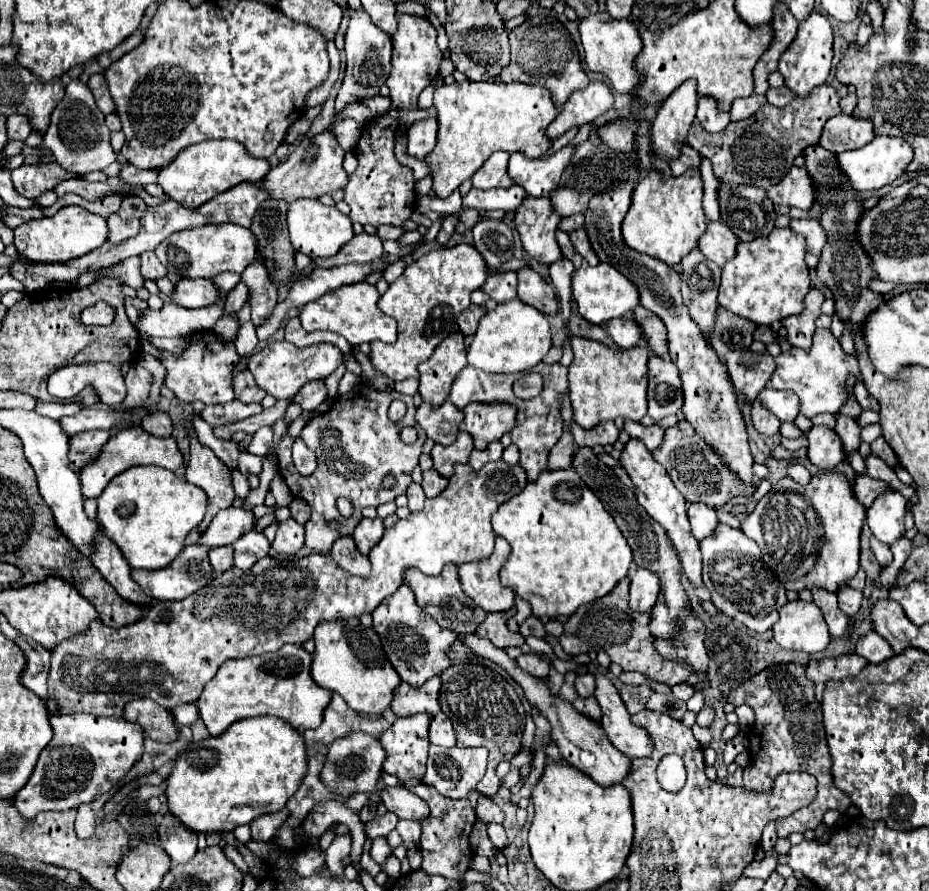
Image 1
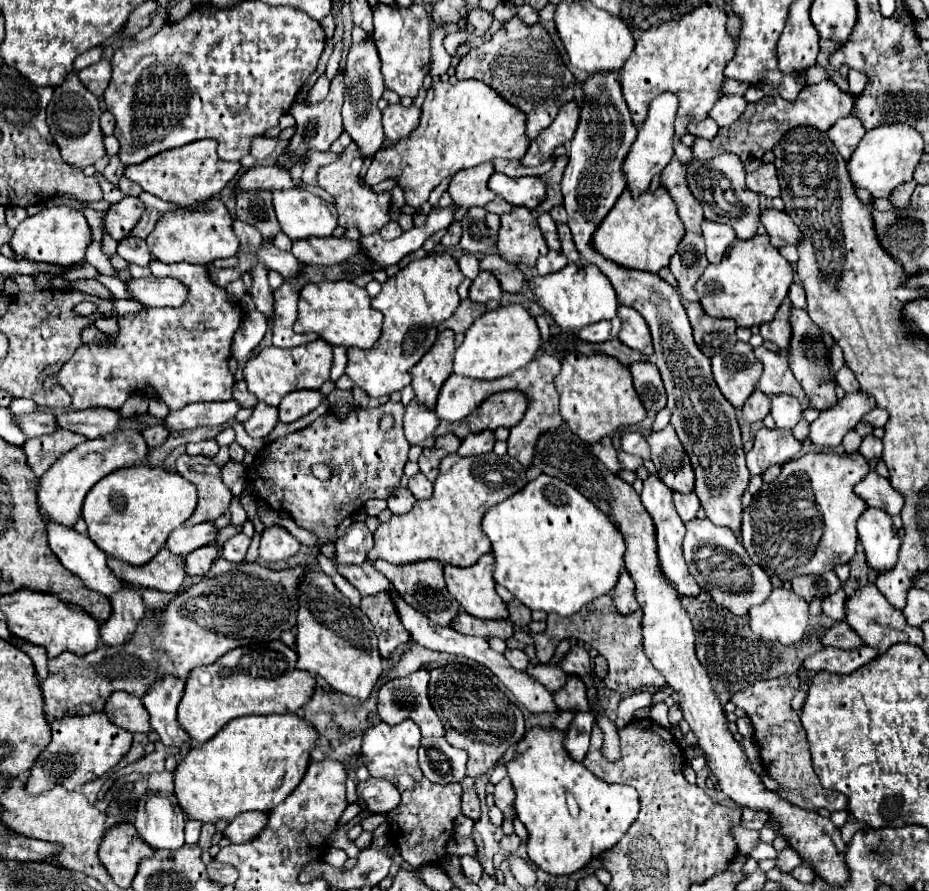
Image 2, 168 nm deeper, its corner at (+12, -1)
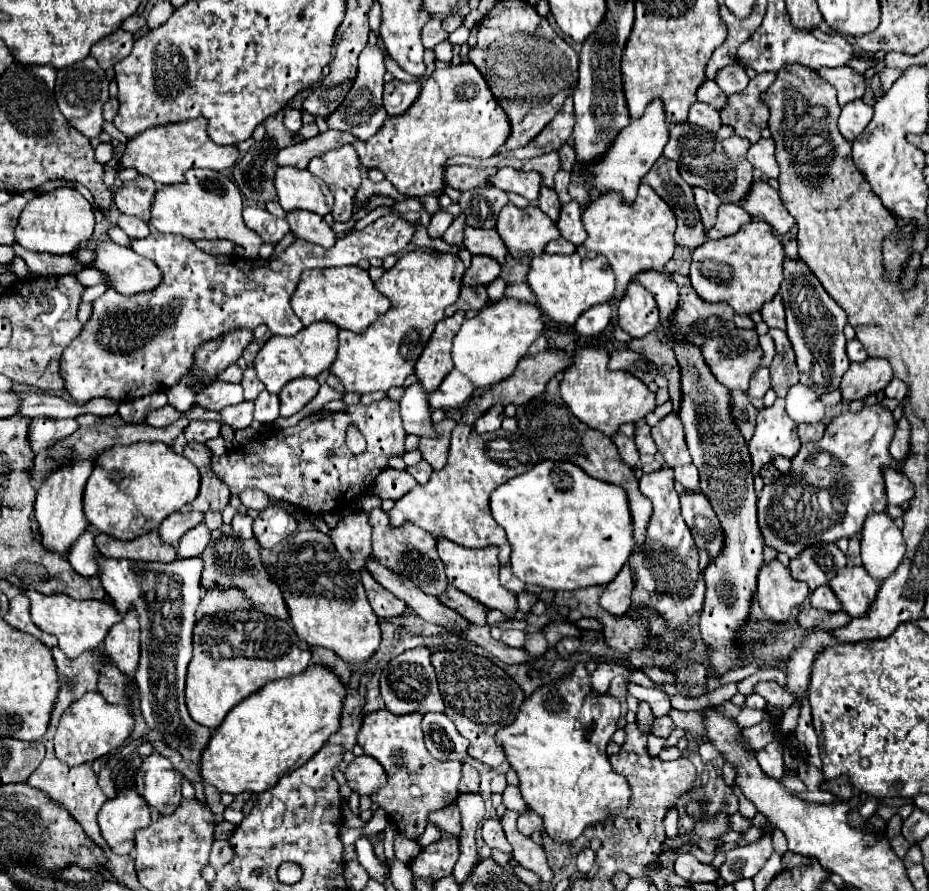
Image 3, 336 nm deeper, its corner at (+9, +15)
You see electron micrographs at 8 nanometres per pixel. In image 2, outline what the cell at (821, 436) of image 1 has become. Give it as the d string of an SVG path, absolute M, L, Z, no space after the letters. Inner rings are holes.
M846 394L842 402L836 402L830 410L820 412L820 416L810 424L808 440L820 450L836 450L846 432L852 430L872 408L874 400L868 394Z

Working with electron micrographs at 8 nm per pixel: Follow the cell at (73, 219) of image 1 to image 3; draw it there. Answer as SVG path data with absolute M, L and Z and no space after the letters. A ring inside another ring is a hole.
M59 188L47 194L35 196L21 216L15 228L15 242L27 250L51 252L51 254L71 254L79 242L89 240L95 226L95 214L91 204L73 188Z

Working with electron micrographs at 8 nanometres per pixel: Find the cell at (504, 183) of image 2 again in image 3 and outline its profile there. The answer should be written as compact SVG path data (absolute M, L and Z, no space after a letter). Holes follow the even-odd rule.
M501 168L495 176L491 176L491 184L503 192L515 192L535 202L541 188L541 176L537 172L521 172L515 168Z

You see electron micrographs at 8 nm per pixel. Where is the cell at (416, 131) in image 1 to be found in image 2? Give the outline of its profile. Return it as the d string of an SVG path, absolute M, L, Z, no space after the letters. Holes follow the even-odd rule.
M386 106L384 108L384 134L392 140L392 142L400 142L404 138L408 138L420 124L420 108L416 106Z

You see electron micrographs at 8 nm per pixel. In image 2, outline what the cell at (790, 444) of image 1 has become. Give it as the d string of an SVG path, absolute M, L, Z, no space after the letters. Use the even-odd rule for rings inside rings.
M760 428L754 438L754 448L746 454L746 464L750 474L762 474L770 466L786 464L800 454L802 442L794 438L792 430L786 428Z

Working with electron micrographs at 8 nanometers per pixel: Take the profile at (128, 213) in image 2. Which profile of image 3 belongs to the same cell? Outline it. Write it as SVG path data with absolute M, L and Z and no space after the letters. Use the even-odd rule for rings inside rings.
M137 176L131 182L125 182L113 196L119 212L129 214L129 216L137 216L145 222L149 222L151 218L151 204L153 204L153 196L155 196L157 188L155 182L147 176Z

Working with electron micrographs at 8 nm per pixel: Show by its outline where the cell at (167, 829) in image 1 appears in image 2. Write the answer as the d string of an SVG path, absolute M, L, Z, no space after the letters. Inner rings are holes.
M148 792L136 812L136 830L154 850L176 850L184 846L184 812L174 794Z

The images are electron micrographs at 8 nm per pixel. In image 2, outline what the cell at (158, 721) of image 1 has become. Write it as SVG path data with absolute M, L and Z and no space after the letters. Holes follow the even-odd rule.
M114 692L104 706L104 714L116 726L128 732L148 734L152 730L148 724L148 712L144 712L144 704L140 704L140 698L130 696L128 692Z

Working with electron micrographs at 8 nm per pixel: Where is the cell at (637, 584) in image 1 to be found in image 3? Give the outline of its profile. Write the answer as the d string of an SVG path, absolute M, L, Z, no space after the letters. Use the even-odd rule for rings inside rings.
M625 564L621 572L615 576L615 580L605 586L599 602L601 608L613 616L623 616L631 606L631 590L633 590L631 570Z

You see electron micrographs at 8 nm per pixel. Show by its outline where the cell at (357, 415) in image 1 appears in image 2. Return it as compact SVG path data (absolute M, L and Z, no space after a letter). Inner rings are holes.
M386 402L376 408L358 406L352 408L346 418L326 412L306 428L270 442L256 458L252 486L272 510L286 512L300 528L312 532L318 538L318 548L332 544L336 542L338 526L348 514L362 508L370 498L386 500L394 488L400 486L400 476L410 450L400 428L402 416L402 402ZM386 412L396 416L396 426L390 432L382 432L378 428L378 420ZM314 464L328 464L332 478L316 478L312 474Z

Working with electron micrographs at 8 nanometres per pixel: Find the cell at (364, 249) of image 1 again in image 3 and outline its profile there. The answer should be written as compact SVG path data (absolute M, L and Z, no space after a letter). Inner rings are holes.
M287 212L285 220L289 222L291 232L297 238L303 238L307 242L319 244L323 248L331 248L335 244L335 240L337 240L331 226L319 214L313 214L313 212L293 212L293 214L289 214Z

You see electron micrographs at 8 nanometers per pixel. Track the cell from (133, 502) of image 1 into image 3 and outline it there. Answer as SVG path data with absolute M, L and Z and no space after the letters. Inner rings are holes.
M135 442L129 446L107 448L95 458L93 472L85 484L83 506L87 520L99 532L115 536L119 540L133 540L143 536L145 532L157 530L161 520L165 520L169 514L181 510L185 504L195 500L197 492L199 492L199 472L185 456L173 452L171 446L163 442Z

